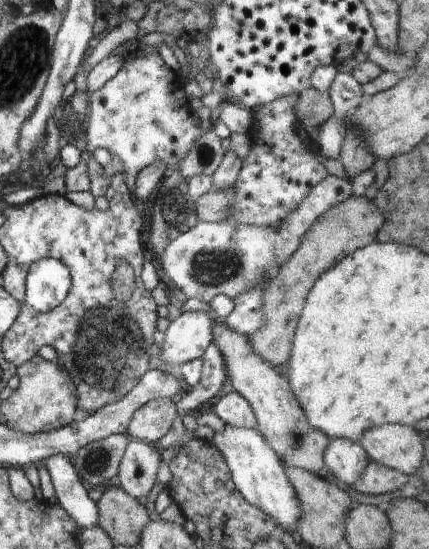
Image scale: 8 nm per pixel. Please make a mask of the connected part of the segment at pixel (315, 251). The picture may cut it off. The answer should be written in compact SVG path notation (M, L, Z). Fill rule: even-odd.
M366 195L349 197L328 212L324 212L314 222L314 225L303 235L300 247L269 280L269 286L263 294L266 323L261 330L249 337L255 354L262 356L274 367L286 364L290 360L297 323L312 286L323 273L344 261L349 255L355 254L357 249L375 241L384 222L383 212L373 199Z

